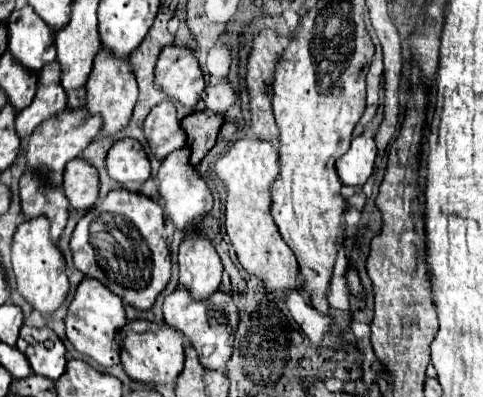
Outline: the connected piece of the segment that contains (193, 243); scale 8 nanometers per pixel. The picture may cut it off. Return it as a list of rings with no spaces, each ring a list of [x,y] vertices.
[[[186,236],[178,252],[180,286],[192,292],[192,298],[204,300],[220,288],[222,262],[214,246],[202,236]]]

